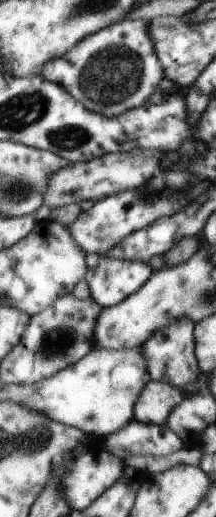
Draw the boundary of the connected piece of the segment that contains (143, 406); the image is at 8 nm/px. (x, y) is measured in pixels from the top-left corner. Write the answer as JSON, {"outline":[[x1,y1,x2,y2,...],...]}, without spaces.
{"outline":[[152,378,136,400,133,421,163,427,171,411,185,398,185,392]]}

